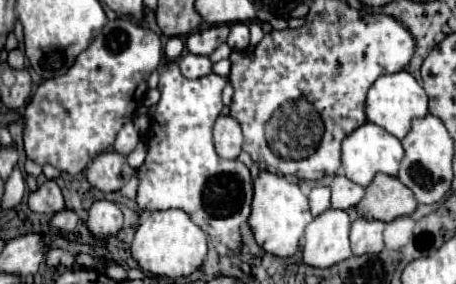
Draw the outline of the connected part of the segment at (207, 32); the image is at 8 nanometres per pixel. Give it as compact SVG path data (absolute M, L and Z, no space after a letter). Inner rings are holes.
M213 25L209 29L195 31L187 37L187 49L193 55L211 55L221 43L227 41L229 27L227 25Z

